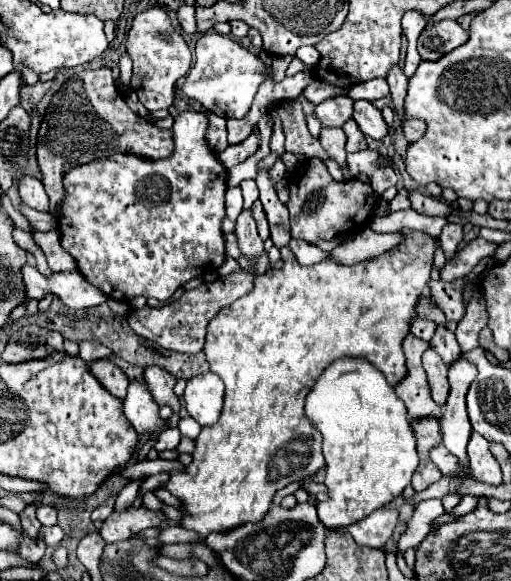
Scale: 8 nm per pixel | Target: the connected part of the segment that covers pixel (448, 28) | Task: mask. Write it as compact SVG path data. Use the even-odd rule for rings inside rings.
M443 19L437 23L429 23L421 31L419 41L417 41L417 51L419 51L421 59L437 61L445 53L463 45L467 39L469 39L469 35L465 33L465 29L461 29L461 25L457 21Z

